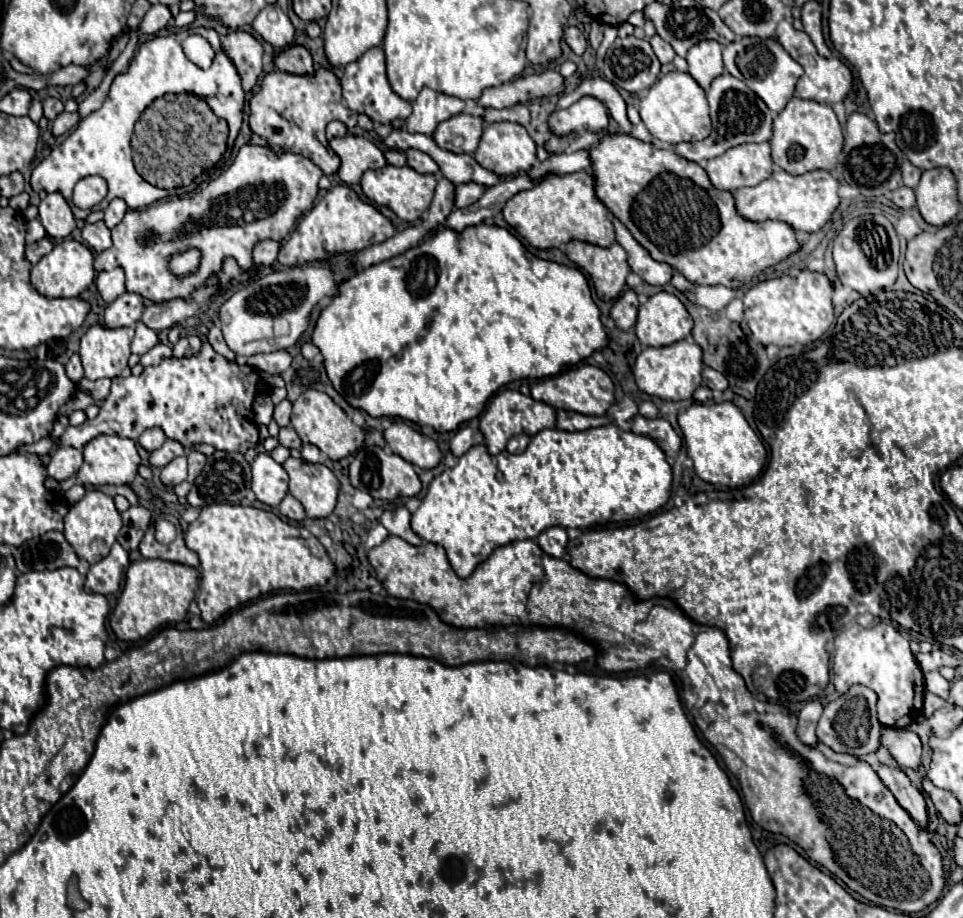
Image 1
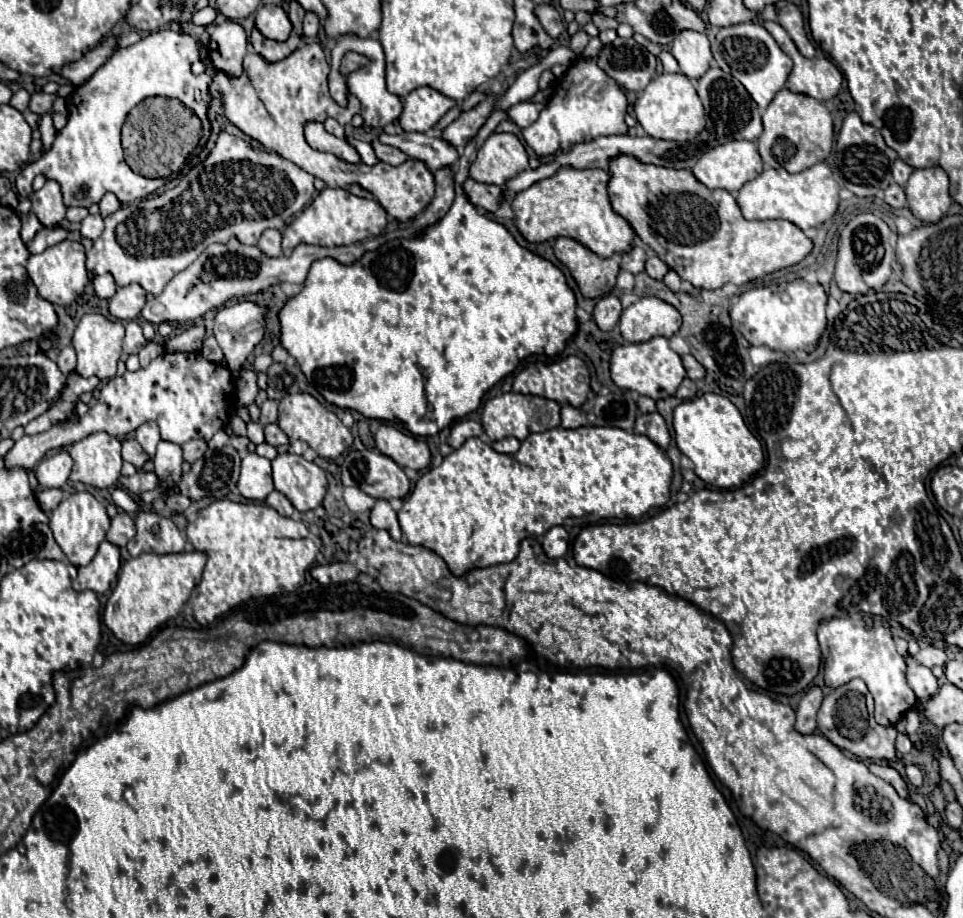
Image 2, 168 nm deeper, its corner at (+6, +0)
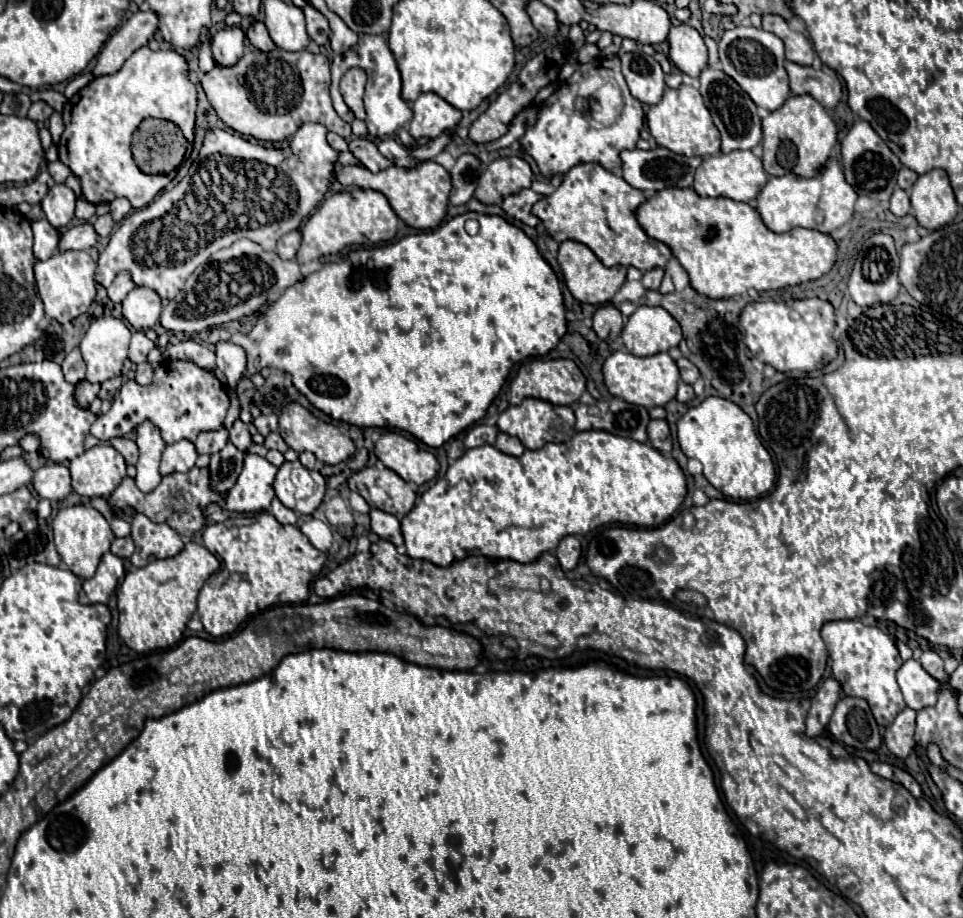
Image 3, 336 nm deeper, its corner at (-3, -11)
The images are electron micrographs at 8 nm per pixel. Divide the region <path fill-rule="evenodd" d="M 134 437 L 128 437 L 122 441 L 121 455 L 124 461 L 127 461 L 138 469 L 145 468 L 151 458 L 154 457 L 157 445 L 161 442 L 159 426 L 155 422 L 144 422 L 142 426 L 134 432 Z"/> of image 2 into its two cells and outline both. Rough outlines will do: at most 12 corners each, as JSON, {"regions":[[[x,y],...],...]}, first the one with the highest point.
{"regions":[[[144,422],[134,433],[150,458],[162,440],[159,426]],[[135,437],[122,441],[122,458],[138,469],[151,458]]]}

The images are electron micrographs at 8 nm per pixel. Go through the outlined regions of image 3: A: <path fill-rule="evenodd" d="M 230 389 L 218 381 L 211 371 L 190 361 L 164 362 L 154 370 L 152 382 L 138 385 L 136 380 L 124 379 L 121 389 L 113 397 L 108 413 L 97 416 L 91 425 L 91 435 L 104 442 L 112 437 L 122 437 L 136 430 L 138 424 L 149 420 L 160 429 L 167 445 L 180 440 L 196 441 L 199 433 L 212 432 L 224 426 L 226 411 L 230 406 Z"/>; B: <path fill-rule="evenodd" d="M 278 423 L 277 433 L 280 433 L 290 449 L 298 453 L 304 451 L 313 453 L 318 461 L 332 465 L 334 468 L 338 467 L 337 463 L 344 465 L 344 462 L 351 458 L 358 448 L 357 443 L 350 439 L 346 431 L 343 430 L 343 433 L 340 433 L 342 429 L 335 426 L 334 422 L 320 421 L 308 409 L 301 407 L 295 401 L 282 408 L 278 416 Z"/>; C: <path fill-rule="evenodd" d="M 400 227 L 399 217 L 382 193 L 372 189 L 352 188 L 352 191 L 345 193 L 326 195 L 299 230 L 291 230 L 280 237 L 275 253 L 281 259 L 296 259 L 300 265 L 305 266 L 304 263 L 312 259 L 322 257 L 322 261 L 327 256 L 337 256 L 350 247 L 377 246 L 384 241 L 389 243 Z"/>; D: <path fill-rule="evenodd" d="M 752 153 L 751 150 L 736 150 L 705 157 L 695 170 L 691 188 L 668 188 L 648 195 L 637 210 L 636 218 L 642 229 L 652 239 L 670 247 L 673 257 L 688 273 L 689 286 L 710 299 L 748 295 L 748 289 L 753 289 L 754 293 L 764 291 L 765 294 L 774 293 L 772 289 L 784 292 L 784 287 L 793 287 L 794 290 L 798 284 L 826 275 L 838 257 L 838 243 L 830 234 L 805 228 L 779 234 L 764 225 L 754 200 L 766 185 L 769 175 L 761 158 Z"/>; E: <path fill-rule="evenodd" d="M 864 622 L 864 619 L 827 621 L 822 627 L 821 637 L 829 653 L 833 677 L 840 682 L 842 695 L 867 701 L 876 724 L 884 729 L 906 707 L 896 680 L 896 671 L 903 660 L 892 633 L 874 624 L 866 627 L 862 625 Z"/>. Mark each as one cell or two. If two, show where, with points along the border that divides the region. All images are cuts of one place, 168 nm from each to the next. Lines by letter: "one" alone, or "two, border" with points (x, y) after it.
A: one
B: one
C: two, border (300, 229), (301, 241), (294, 255), (296, 258)
D: two, border (692, 186), (701, 196), (725, 196), (734, 200), (753, 203)
E: one

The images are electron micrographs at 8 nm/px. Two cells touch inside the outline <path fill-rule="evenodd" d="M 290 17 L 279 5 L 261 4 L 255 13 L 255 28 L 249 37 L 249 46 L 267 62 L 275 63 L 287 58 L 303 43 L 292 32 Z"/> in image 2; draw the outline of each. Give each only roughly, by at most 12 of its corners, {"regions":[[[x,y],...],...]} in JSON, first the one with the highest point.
{"regions":[[[261,4],[255,29],[284,42],[292,32],[290,17],[279,5]],[[254,28],[249,46],[275,63],[297,50],[303,38],[295,32],[284,42],[269,40]]]}

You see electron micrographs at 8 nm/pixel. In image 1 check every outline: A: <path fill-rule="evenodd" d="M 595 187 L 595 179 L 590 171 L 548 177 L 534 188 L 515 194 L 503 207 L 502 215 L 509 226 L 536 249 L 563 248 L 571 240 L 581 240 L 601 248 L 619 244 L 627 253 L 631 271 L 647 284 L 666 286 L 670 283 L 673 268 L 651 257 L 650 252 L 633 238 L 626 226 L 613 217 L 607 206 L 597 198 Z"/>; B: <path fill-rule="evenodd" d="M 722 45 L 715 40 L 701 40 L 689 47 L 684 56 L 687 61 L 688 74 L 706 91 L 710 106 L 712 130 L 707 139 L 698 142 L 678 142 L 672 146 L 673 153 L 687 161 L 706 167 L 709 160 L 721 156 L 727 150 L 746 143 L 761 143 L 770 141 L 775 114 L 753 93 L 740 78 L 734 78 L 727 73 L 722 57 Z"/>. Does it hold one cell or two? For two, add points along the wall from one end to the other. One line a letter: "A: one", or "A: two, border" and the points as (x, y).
A: two, border (611, 214), (609, 217), (616, 242)
B: two, border (726, 71), (718, 74), (709, 83), (706, 90)

